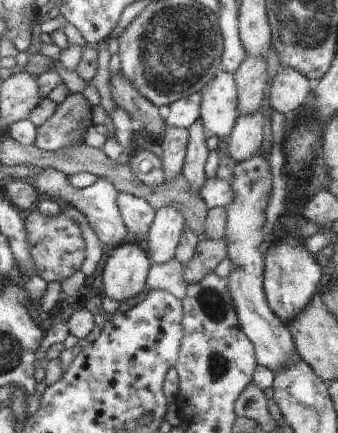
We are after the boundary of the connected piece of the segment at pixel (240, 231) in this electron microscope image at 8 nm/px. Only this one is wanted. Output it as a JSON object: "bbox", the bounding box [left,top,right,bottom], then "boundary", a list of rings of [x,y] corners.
{"bbox":[227,152,305,372],"boundary":[[[259,152],[259,155],[249,161],[235,163],[232,170],[234,171],[232,185],[237,197],[236,202],[227,208],[230,215],[227,228],[229,257],[235,265],[229,277],[231,291],[241,318],[241,327],[256,347],[259,364],[274,372],[282,372],[283,368],[305,360],[299,353],[290,325],[272,310],[265,291],[267,264],[260,253],[260,245],[267,240],[262,229],[267,222],[266,209],[272,195],[272,167],[268,158]]]}

